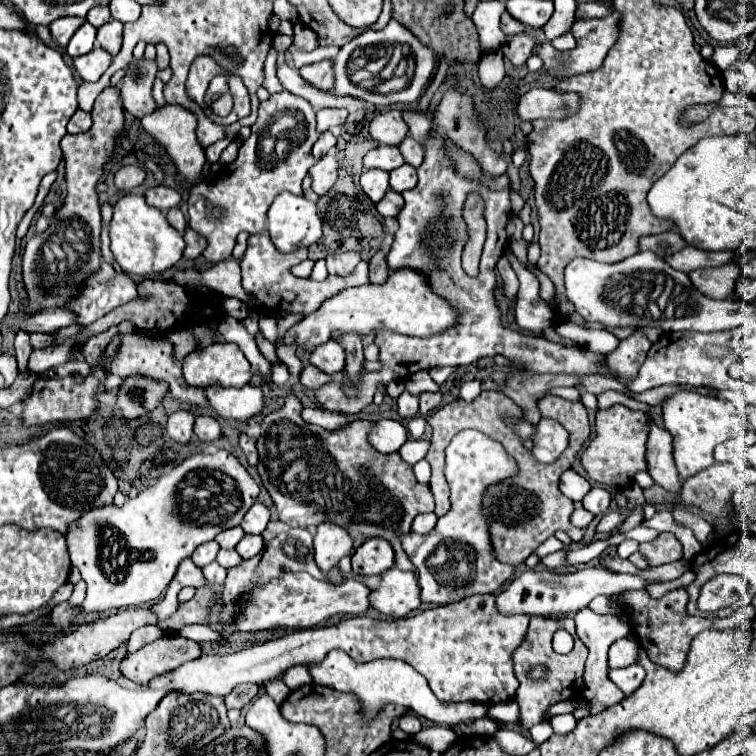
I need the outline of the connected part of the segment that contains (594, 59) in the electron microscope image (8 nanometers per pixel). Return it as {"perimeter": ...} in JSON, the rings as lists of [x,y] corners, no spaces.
{"perimeter":[[[614,11],[608,17],[602,19],[576,19],[572,25],[572,35],[576,37],[576,47],[572,51],[558,51],[550,45],[550,41],[544,41],[538,45],[536,53],[544,61],[544,71],[556,77],[558,81],[568,79],[572,75],[582,75],[592,69],[598,69],[602,65],[602,59],[606,57],[608,49],[618,39],[618,13]]]}

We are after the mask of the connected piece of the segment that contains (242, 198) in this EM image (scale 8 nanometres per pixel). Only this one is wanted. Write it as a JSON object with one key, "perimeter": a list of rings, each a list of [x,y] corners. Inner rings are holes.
{"perimeter":[[[284,89],[260,103],[258,119],[252,125],[252,135],[242,143],[236,161],[230,163],[226,171],[220,171],[214,179],[200,181],[190,191],[188,225],[208,239],[208,247],[202,253],[206,263],[218,263],[228,259],[236,245],[236,237],[242,231],[248,231],[250,235],[262,233],[266,227],[266,211],[278,193],[290,191],[294,195],[302,195],[302,181],[308,169],[314,165],[312,145],[316,143],[316,139],[316,113],[306,99],[292,95]],[[278,141],[286,141],[290,149],[284,157],[276,155],[274,151],[274,145]],[[204,199],[224,209],[222,221],[216,223],[208,219]]]}

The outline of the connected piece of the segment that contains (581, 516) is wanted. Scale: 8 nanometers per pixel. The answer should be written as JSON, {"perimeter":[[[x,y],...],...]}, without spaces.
{"perimeter":[[[576,509],[574,513],[572,513],[572,525],[576,525],[576,527],[580,527],[580,529],[586,529],[588,525],[590,525],[590,521],[594,519],[594,515],[590,513],[590,511],[586,511],[586,509]]]}

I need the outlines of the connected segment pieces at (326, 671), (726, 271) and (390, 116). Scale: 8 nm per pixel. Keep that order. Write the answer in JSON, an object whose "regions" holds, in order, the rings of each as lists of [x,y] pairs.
{"regions":[[[[330,651],[326,655],[326,659],[320,665],[312,665],[310,673],[318,677],[320,685],[328,685],[336,691],[346,691],[352,693],[358,703],[360,703],[360,711],[362,715],[366,715],[366,721],[372,721],[378,717],[380,709],[388,703],[394,705],[404,705],[410,707],[414,713],[418,713],[420,717],[444,725],[444,727],[454,727],[454,725],[470,725],[476,719],[482,719],[486,715],[486,705],[482,703],[450,703],[450,701],[440,701],[430,685],[426,683],[426,677],[420,675],[418,671],[414,671],[414,667],[410,667],[404,661],[398,659],[374,659],[368,663],[356,663],[354,659],[350,659],[344,651]]],[[[728,263],[722,267],[712,267],[712,269],[698,269],[688,273],[692,285],[712,297],[712,299],[728,299],[740,279],[740,267],[736,263]]],[[[392,109],[378,113],[370,123],[370,135],[382,145],[400,145],[406,137],[406,123],[402,119],[402,113]]]]}

